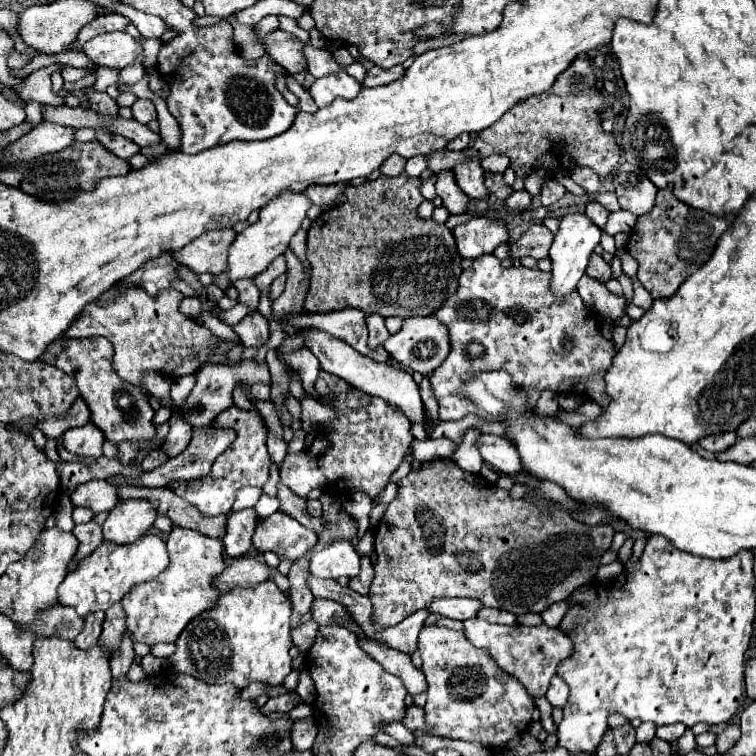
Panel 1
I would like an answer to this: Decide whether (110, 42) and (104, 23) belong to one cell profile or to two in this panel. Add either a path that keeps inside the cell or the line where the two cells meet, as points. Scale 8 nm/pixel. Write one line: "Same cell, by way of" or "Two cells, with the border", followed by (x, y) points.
Two cells, with the border (84, 53), (85, 43), (88, 43), (91, 39), (93, 39), (93, 37), (98, 37), (99, 35), (105, 33), (112, 33), (115, 31), (125, 31)

